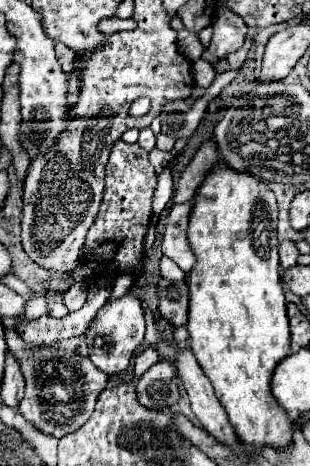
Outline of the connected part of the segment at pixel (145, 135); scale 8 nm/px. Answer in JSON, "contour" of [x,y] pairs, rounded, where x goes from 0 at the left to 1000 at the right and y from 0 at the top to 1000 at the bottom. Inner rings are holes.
{"contour":[[[465,273],[465,277],[452,277],[445,311],[452,311],[452,315],[465,315],[471,324],[497,320],[497,311],[503,311],[503,294],[497,294],[497,285],[490,285],[490,277],[484,277],[484,273]]]}

